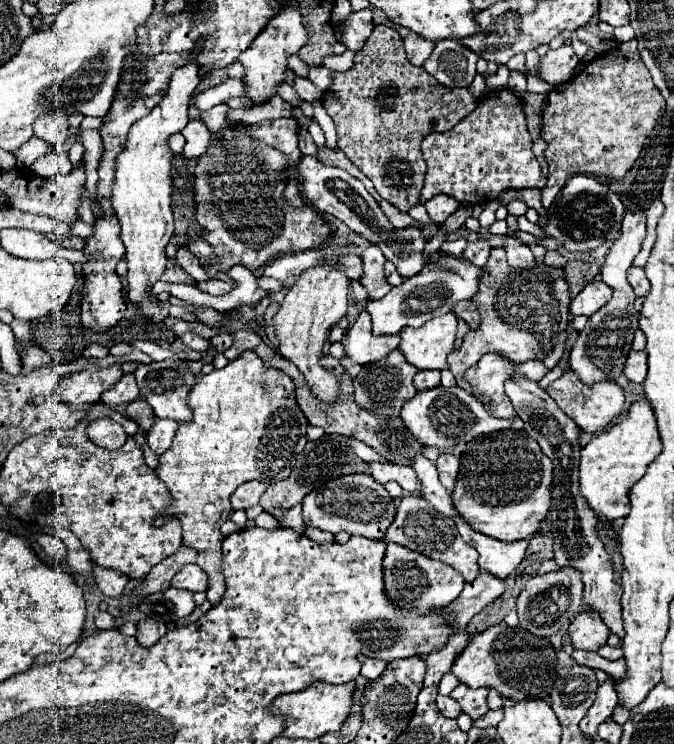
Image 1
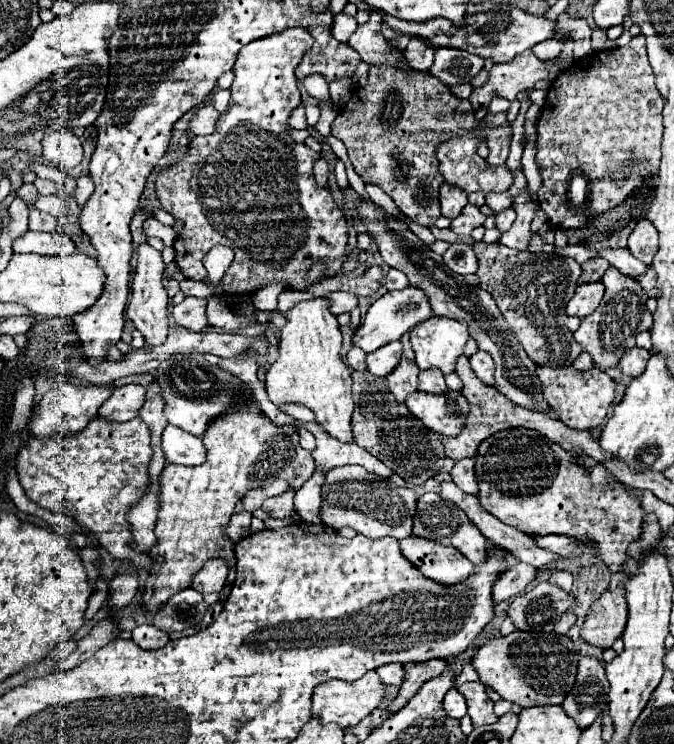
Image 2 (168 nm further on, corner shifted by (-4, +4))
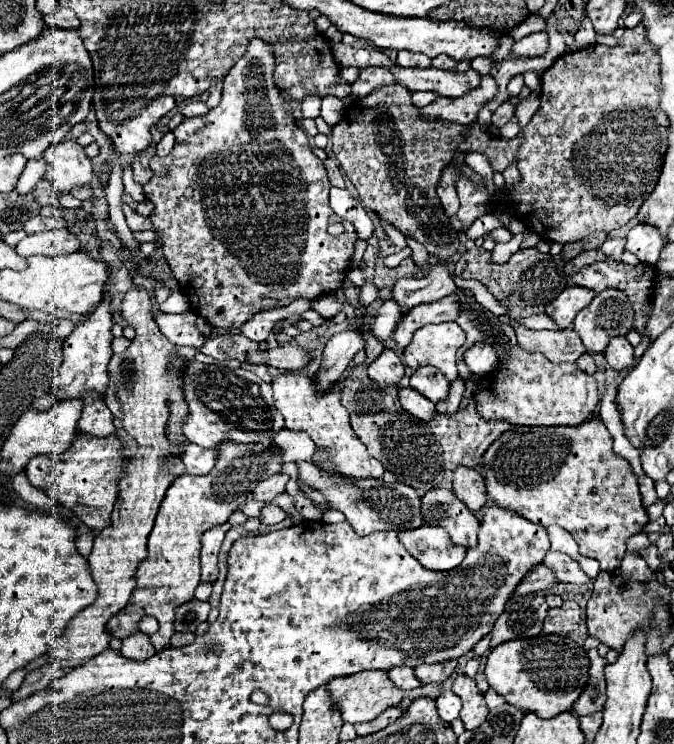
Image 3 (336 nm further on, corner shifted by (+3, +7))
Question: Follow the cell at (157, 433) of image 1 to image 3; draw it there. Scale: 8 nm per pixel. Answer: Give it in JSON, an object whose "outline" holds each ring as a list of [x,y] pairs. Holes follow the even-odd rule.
{"outline":[[[188,443],[188,445],[184,445],[182,463],[186,465],[186,471],[190,475],[206,475],[208,471],[212,471],[216,457],[218,457],[216,449],[204,449],[194,443]]]}

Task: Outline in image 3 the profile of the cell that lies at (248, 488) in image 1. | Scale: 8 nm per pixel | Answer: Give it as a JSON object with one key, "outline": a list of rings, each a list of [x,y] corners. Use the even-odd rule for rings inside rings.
{"outline":[[[272,475],[270,479],[258,483],[258,487],[256,487],[254,493],[252,493],[254,499],[270,503],[276,495],[280,495],[280,493],[286,491],[286,483],[288,483],[288,479],[290,479],[288,475]]]}

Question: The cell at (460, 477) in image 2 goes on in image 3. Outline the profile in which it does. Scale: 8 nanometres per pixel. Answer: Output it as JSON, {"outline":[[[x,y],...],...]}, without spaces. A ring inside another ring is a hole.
{"outline":[[[458,467],[458,471],[454,471],[454,493],[474,515],[480,515],[488,503],[484,477],[476,469]]]}

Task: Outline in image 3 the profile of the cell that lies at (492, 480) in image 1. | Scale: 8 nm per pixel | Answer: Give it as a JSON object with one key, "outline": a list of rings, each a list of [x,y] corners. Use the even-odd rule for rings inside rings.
{"outline":[[[590,419],[576,427],[512,427],[502,433],[486,451],[482,473],[486,475],[488,499],[500,507],[512,509],[542,527],[558,525],[578,543],[582,557],[596,559],[602,571],[620,567],[626,553],[626,539],[642,531],[650,521],[642,505],[638,477],[630,463],[612,451],[612,435],[602,419]]]}

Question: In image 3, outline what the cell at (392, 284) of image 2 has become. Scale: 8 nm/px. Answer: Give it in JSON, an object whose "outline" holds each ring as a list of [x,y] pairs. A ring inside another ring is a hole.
{"outline":[[[436,263],[430,269],[430,275],[422,279],[400,279],[394,285],[394,299],[402,307],[416,307],[422,303],[440,301],[456,291],[456,285],[444,263]]]}

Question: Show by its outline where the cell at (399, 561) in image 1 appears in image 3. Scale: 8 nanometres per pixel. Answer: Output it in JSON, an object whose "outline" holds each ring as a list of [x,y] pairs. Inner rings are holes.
{"outline":[[[422,525],[412,531],[400,531],[398,537],[408,553],[432,571],[450,571],[458,567],[466,555],[466,547],[450,543],[446,531],[436,525]]]}

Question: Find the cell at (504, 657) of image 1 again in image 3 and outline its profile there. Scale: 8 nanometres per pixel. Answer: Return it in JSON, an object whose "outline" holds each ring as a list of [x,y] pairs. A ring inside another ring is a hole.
{"outline":[[[538,635],[508,641],[492,649],[486,663],[486,679],[510,705],[532,711],[542,719],[552,719],[558,713],[572,711],[582,687],[586,687],[588,667],[590,661],[584,647],[570,637]]]}

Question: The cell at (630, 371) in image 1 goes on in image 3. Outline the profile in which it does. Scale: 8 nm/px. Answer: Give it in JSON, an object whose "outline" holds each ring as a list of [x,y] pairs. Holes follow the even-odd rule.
{"outline":[[[614,337],[614,339],[610,339],[610,343],[604,351],[604,357],[612,369],[622,371],[622,369],[634,365],[634,347],[624,337]]]}

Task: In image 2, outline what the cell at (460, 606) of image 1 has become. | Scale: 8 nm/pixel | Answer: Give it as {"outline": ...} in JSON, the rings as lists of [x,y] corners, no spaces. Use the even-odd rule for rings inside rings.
{"outline":[[[517,562],[511,564],[505,574],[497,576],[497,582],[493,582],[493,600],[501,602],[501,600],[509,600],[513,596],[517,596],[519,592],[523,592],[527,588],[527,584],[535,578],[535,568],[525,564],[525,562]]]}

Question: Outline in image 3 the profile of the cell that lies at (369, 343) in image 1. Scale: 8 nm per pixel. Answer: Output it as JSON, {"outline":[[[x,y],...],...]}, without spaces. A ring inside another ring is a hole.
{"outline":[[[386,349],[376,361],[368,365],[368,377],[376,383],[396,387],[404,377],[404,365],[394,351]]]}

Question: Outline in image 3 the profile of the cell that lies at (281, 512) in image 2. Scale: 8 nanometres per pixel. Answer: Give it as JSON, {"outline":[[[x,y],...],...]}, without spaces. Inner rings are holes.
{"outline":[[[266,505],[262,511],[260,511],[260,521],[264,523],[264,525],[276,525],[276,523],[280,523],[280,521],[284,521],[286,519],[286,513],[280,509],[280,507],[276,507],[276,505]]]}

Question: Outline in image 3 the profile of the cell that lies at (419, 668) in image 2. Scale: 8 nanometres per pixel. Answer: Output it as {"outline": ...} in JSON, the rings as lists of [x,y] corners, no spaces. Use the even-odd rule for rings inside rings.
{"outline":[[[446,661],[446,663],[416,667],[414,673],[422,683],[444,683],[456,671],[456,667],[458,667],[458,661]]]}

